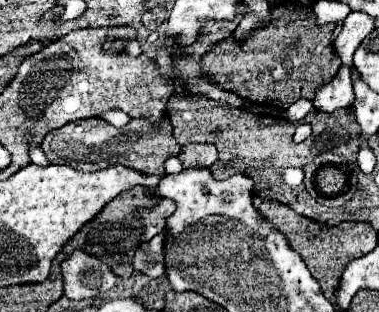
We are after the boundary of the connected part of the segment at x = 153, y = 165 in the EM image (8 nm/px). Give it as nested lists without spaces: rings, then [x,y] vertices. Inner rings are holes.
[[[144,117],[140,121],[130,121],[126,127],[116,129],[104,119],[84,119],[74,121],[72,125],[64,125],[48,133],[48,139],[42,143],[42,151],[48,155],[50,163],[68,165],[80,171],[100,171],[112,165],[124,165],[136,169],[144,175],[160,175],[164,177],[164,163],[168,157],[180,153],[180,145],[172,135],[172,125],[168,119],[160,123],[160,129],[152,129]]]

